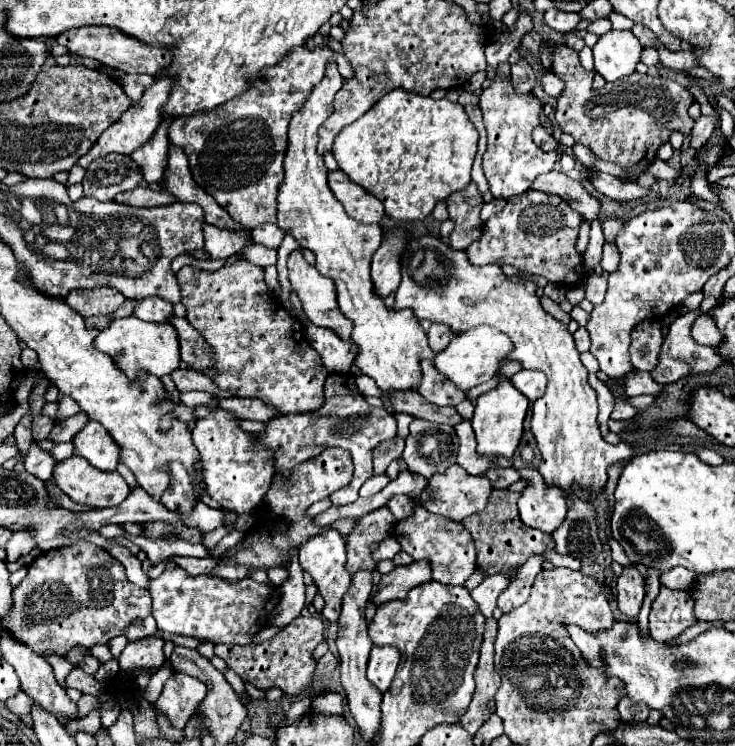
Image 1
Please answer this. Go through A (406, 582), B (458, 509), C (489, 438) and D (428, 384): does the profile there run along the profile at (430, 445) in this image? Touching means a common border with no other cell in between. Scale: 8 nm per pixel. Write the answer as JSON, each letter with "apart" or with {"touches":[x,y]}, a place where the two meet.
{"A":"apart","B":{"touches":[443,472]},"C":"apart","D":"apart"}

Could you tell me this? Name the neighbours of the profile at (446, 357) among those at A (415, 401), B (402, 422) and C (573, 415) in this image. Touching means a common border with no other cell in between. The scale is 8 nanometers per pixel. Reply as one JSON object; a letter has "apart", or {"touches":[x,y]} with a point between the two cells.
{"A":"apart","B":"apart","C":{"touches":[497,329]}}

